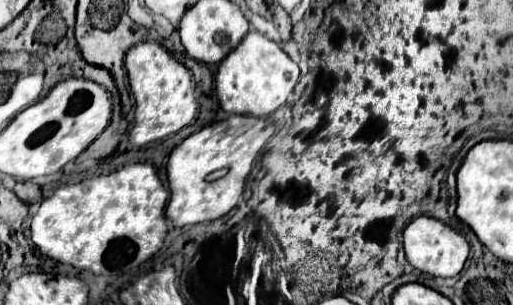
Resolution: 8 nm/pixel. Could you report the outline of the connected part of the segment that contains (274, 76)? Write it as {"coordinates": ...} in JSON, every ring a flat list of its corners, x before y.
{"coordinates":[[247,32,239,46,219,62,215,74,215,94,227,114,265,118,285,104,297,84,299,74,299,64,293,62,277,42,259,32]]}

